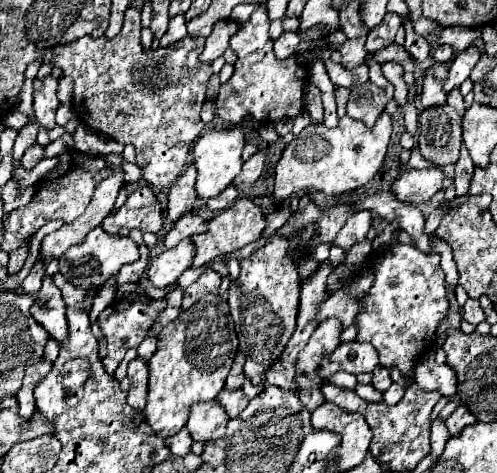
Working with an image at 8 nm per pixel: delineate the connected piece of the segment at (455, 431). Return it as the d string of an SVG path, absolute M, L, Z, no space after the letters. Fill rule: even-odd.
M460 404L460 406L448 416L448 420L446 420L446 428L448 428L450 436L460 436L462 428L468 426L468 424L474 424L474 422L476 422L476 416L470 414L466 406Z

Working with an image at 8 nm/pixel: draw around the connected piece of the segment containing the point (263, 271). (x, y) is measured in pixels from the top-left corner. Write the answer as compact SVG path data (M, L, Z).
M274 236L270 244L240 262L240 276L232 280L228 290L230 314L234 318L236 334L240 340L238 350L246 356L244 374L258 388L264 386L266 370L270 370L270 366L278 360L296 328L300 278L296 272L296 262L288 258L286 250L288 240L282 236Z

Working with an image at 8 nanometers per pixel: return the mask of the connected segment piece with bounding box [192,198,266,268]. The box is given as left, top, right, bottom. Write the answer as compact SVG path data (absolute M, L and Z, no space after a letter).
M248 198L236 200L230 208L222 210L216 218L212 218L208 222L206 232L192 236L192 242L196 246L196 256L194 256L192 268L200 268L200 266L204 266L206 262L210 262L212 258L216 258L220 254L228 254L228 252L234 252L238 248L244 248L250 242L256 242L264 228L266 228L266 220L264 220L264 214L262 214L260 206L256 206Z

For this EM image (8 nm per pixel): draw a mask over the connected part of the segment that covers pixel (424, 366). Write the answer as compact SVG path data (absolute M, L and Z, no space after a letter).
M434 352L424 354L424 358L414 368L414 384L422 390L436 390L444 398L456 396L456 374L448 364L436 364Z

